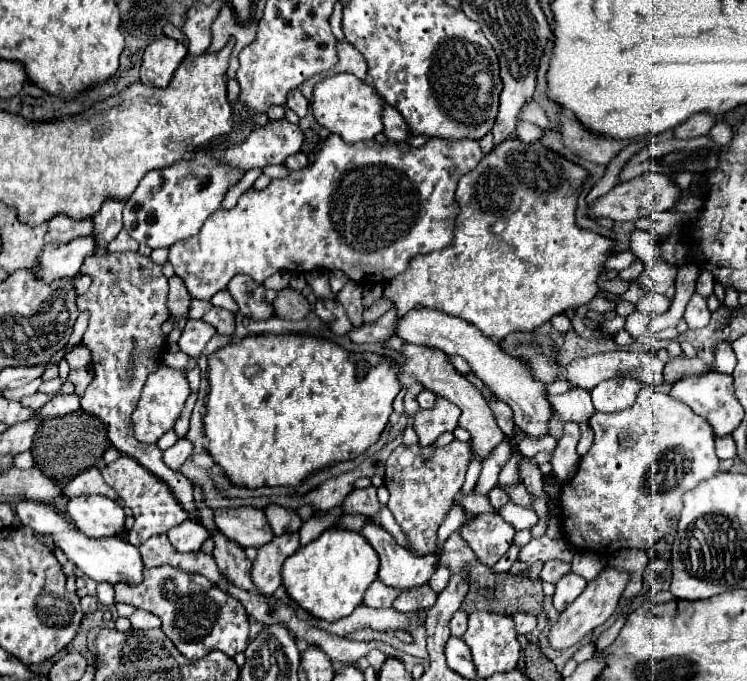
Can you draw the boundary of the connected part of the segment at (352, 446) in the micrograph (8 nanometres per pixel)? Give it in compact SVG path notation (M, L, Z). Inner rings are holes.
M261 334L261 336L247 336L239 342L231 342L223 348L219 348L217 352L213 352L209 358L209 398L207 398L207 412L203 416L203 426L205 426L205 438L209 440L207 444L207 452L211 454L211 458L215 460L215 464L219 464L225 472L225 476L231 480L233 486L245 486L245 488L261 488L261 486L299 486L307 476L311 476L313 472L337 464L341 460L353 460L359 454L363 454L371 444L377 442L377 438L381 436L383 428L389 422L389 416L393 412L393 400L401 390L401 384L397 380L397 366L377 354L353 354L343 350L337 344L331 344L329 340L323 338L315 338L315 336L303 336L303 334ZM249 364L259 364L263 368L261 374L253 376L253 378L245 378L243 376L243 368Z

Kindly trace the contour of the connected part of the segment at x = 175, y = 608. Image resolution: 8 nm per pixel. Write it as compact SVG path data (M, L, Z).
M173 566L147 568L145 580L139 586L117 584L115 602L125 602L159 616L163 622L161 630L189 660L199 660L213 650L235 656L247 648L249 620L245 608L221 586L201 574L191 574Z

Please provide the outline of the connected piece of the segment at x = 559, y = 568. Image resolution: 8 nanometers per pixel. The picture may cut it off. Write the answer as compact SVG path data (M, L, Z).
M549 560L545 562L543 570L541 570L541 580L543 582L551 582L555 584L557 580L561 580L565 574L571 572L571 564L563 562L563 560Z

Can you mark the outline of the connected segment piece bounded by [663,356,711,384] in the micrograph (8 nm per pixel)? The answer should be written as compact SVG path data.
M679 356L679 358L671 358L665 364L663 370L663 378L667 384L673 384L677 378L687 376L687 374L705 374L709 372L711 366L707 366L703 360L699 358L687 358L687 356Z

